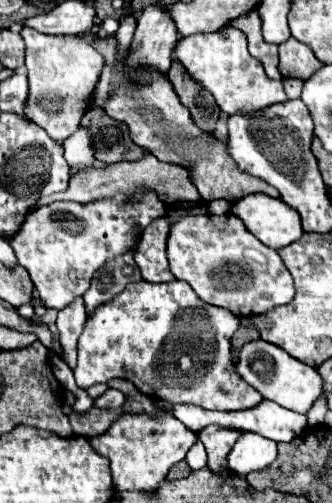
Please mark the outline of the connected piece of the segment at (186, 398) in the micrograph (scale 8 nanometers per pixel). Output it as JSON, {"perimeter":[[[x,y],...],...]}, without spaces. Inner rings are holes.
{"perimeter":[[[173,280],[167,284],[151,284],[151,282],[135,282],[135,284],[127,284],[127,288],[117,294],[113,300],[101,304],[95,308],[95,312],[87,318],[83,334],[79,338],[79,358],[77,358],[77,366],[75,366],[75,380],[79,388],[89,388],[91,384],[97,382],[109,382],[111,378],[125,378],[131,380],[143,394],[153,396],[155,400],[167,402],[167,404],[195,404],[201,406],[205,410],[221,410],[221,412],[233,412],[233,410],[245,410],[245,408],[253,408],[255,404],[259,404],[263,400],[263,396],[259,392],[255,392],[255,388],[247,386],[245,380],[235,372],[235,364],[231,360],[231,336],[235,334],[235,330],[239,328],[239,318],[233,316],[227,308],[219,308],[219,306],[211,306],[203,300],[199,300],[199,296],[195,296],[193,288],[183,280]]]}

